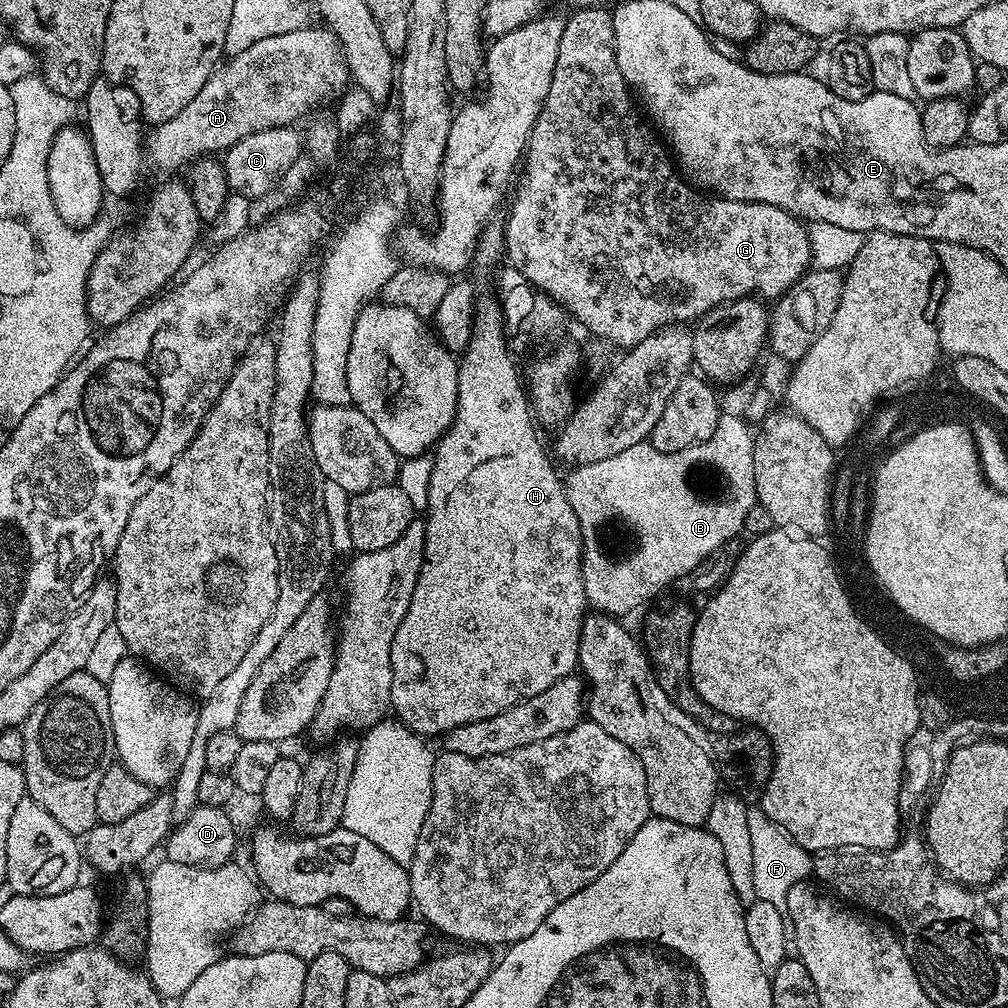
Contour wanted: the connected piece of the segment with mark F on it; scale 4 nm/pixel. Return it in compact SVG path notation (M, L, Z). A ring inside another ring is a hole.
M759 806L749 807L746 819L747 829L750 830L754 890L757 898L770 902L775 908L783 909L786 894L790 894L791 887L798 886L798 882L812 876L813 853L798 846L798 842L794 842L790 834L783 832Z

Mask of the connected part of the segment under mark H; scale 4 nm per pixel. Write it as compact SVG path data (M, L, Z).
M495 295L484 296L481 300L479 297L474 304L468 346L458 360L460 369L458 370L456 413L450 427L434 445L433 470L430 475L429 500L424 520L426 538L422 570L418 574L418 582L414 586L410 606L390 646L391 711L395 713L403 727L411 728L413 733L421 738L436 735L439 737L466 722L482 722L482 718L494 718L494 714L502 714L502 710L514 706L519 700L525 700L534 694L542 694L546 686L554 686L554 682L558 682L562 677L573 675L580 663L580 635L589 602L584 589L582 541L578 518L568 501L565 481L556 473L557 465L549 453L549 457L544 453L544 444L536 433L537 425L530 411L530 396L526 391L522 372L516 369L516 364L512 361L512 352L508 349L507 338L509 339L506 335L504 309L499 299Z

